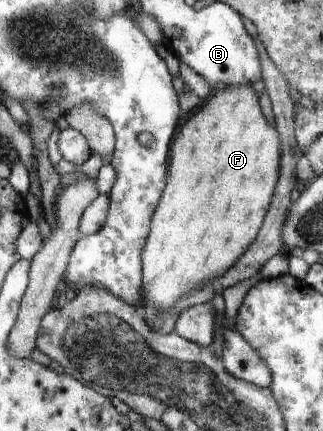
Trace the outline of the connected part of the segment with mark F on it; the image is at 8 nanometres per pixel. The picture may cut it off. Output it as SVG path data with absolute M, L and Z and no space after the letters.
M236 83L212 93L210 100L182 125L172 144L168 194L164 194L164 202L152 218L152 238L148 238L148 250L144 250L144 298L150 304L168 310L184 292L228 270L252 244L278 180L278 133L260 112L251 83Z

